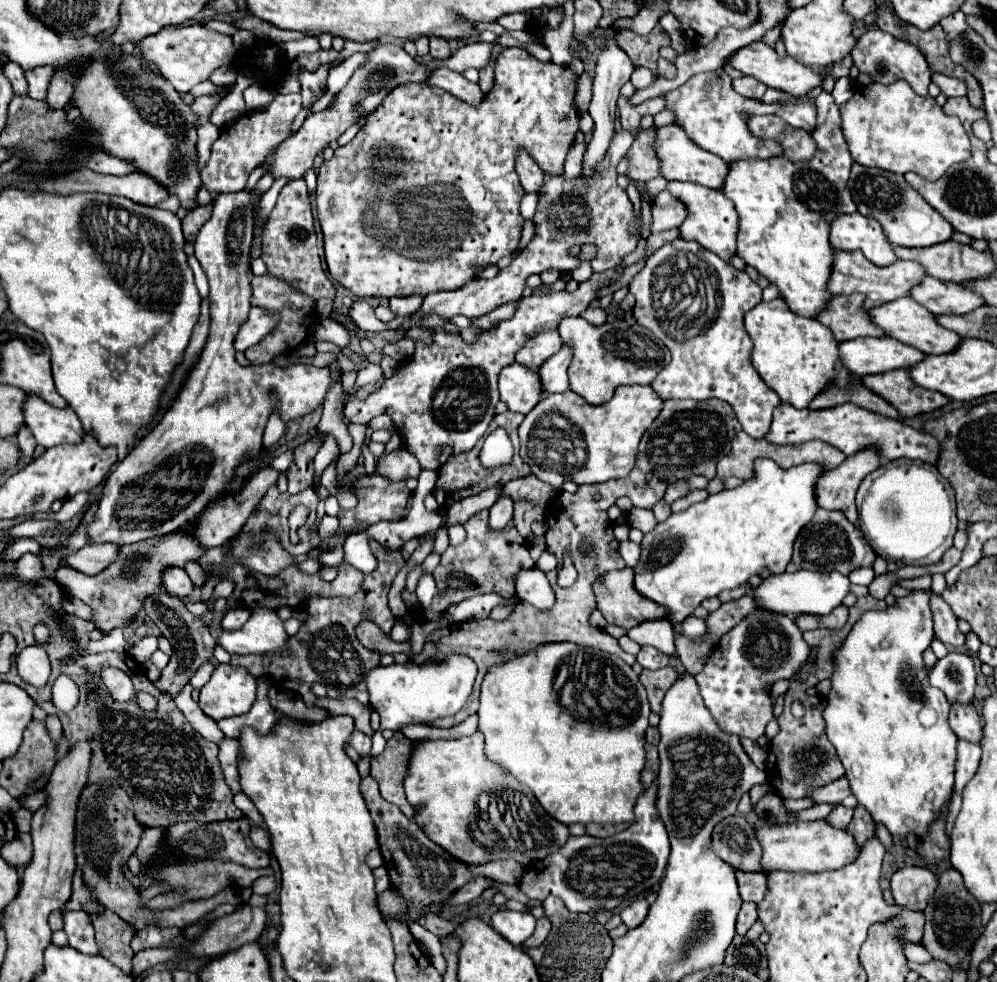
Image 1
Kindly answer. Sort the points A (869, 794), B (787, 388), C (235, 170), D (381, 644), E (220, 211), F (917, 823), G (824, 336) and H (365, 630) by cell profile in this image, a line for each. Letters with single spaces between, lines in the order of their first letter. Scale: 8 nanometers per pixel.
A F
B G
C
D H
E

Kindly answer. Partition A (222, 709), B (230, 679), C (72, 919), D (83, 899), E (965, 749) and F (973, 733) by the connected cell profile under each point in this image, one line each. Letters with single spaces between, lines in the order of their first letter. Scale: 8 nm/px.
A B
C
D
E
F

